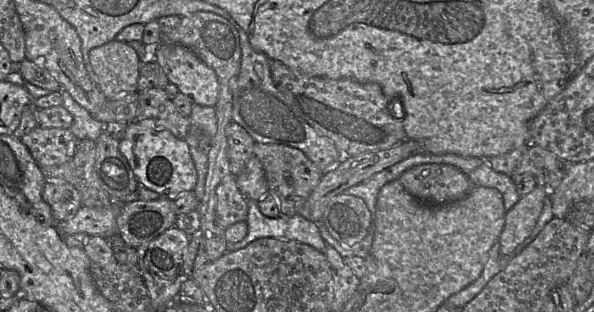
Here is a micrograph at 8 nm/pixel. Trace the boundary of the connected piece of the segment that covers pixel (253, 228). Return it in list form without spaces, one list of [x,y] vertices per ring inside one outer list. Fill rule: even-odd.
[[[247,200],[247,203],[248,234],[242,241],[228,244],[227,252],[243,249],[257,239],[277,238],[283,241],[307,244],[324,254],[326,253],[328,244],[322,238],[316,223],[299,214],[269,218],[260,211],[257,201]]]

